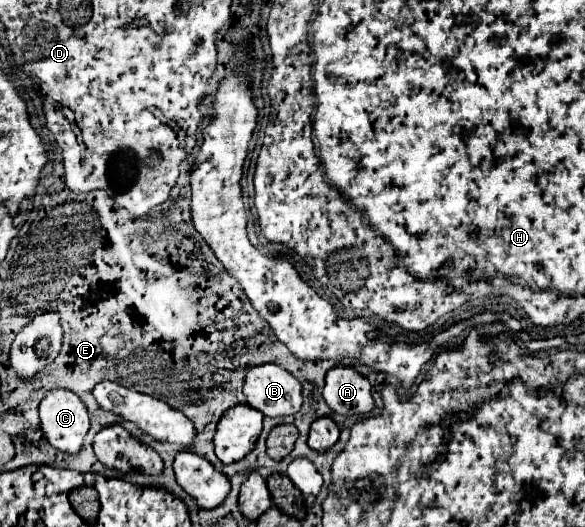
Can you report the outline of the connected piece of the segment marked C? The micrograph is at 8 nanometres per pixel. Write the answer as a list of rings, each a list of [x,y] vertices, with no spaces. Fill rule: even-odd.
[[[68,389],[48,391],[40,403],[42,431],[48,443],[64,453],[76,455],[88,433],[88,409]]]

